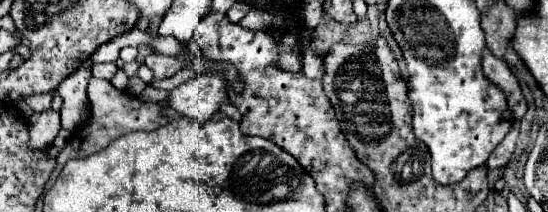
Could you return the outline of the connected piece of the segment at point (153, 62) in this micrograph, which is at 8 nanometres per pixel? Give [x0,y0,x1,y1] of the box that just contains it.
[145,49,189,79]

